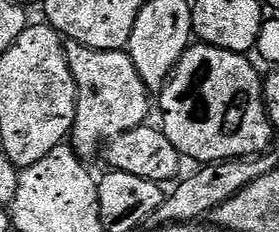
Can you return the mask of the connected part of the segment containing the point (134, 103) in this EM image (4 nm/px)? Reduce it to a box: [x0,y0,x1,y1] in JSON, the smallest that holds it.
[67,44,153,162]

